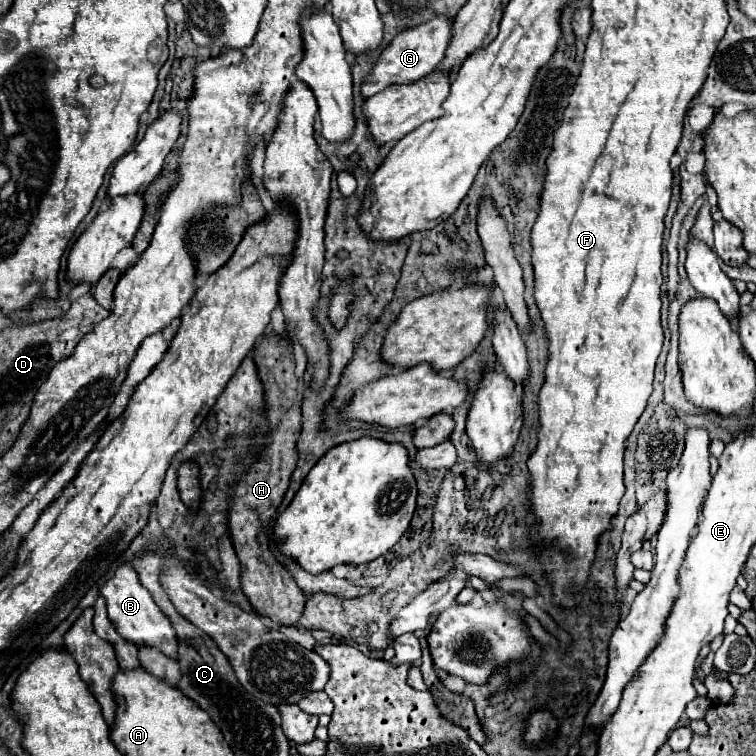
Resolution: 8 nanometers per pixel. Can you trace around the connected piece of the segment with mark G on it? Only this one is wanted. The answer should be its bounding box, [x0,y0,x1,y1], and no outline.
[362,15,452,99]

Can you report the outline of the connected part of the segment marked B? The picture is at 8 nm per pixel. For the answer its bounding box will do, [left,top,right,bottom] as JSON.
[100,563,178,659]

